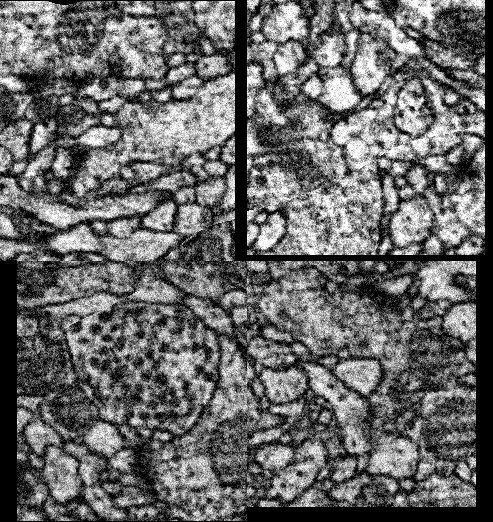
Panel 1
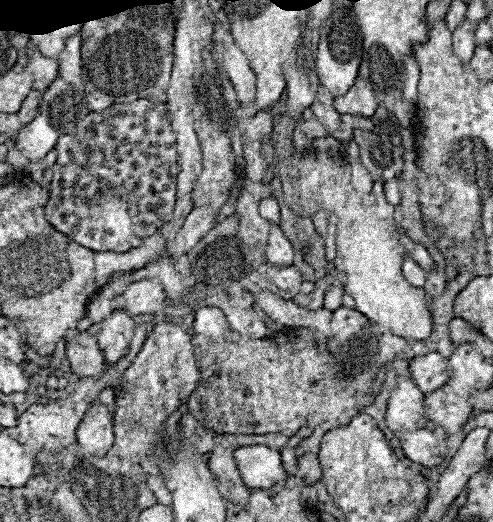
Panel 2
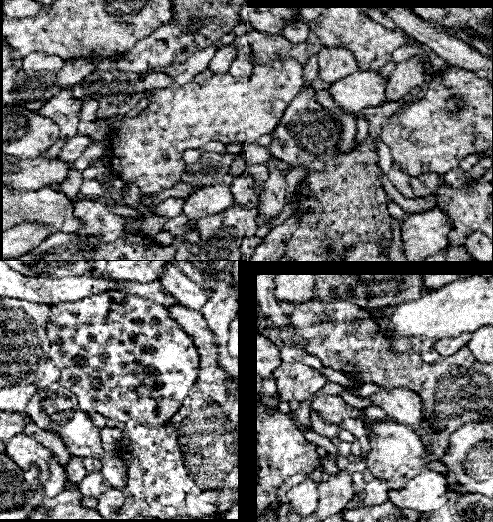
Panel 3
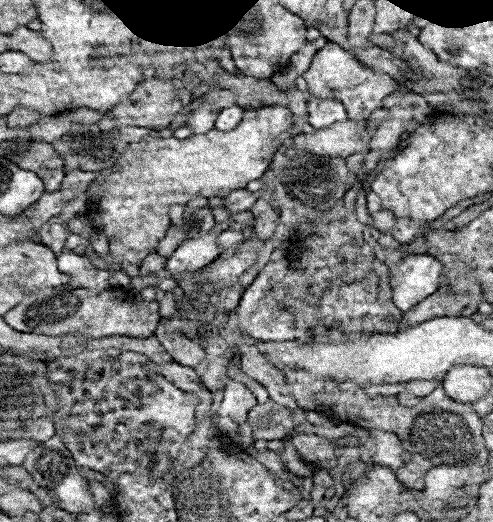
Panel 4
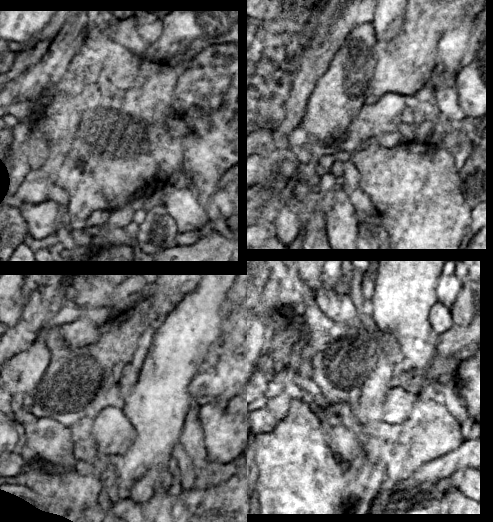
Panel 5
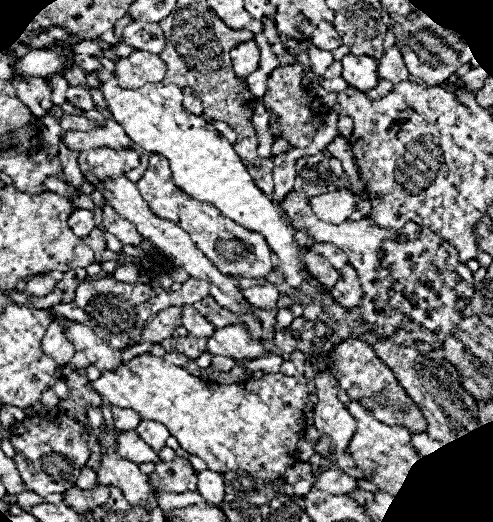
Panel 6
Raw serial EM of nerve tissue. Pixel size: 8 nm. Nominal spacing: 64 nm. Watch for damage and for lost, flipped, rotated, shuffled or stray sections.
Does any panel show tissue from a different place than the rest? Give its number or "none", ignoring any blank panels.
none

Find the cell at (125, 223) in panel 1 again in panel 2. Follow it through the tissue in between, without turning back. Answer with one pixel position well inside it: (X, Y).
(269, 209)

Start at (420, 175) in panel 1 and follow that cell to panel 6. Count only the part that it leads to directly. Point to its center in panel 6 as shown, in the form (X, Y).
(81, 220)

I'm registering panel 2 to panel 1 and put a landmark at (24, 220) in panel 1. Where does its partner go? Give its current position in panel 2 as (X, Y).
(275, 111)

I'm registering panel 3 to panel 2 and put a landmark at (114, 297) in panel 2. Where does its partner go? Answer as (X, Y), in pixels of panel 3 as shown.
(262, 380)

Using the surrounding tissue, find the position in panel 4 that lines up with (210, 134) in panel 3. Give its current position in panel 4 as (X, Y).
(194, 189)

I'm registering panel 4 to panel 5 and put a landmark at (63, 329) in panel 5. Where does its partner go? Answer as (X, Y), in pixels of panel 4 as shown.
(398, 470)

